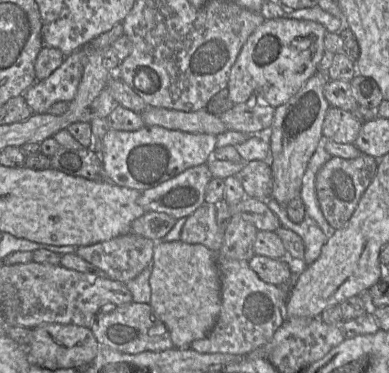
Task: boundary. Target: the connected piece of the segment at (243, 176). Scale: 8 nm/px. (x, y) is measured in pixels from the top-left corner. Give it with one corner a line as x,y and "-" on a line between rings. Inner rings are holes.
269,161
246,162
243,169
235,174
242,184
246,197
268,201
272,197
273,177

